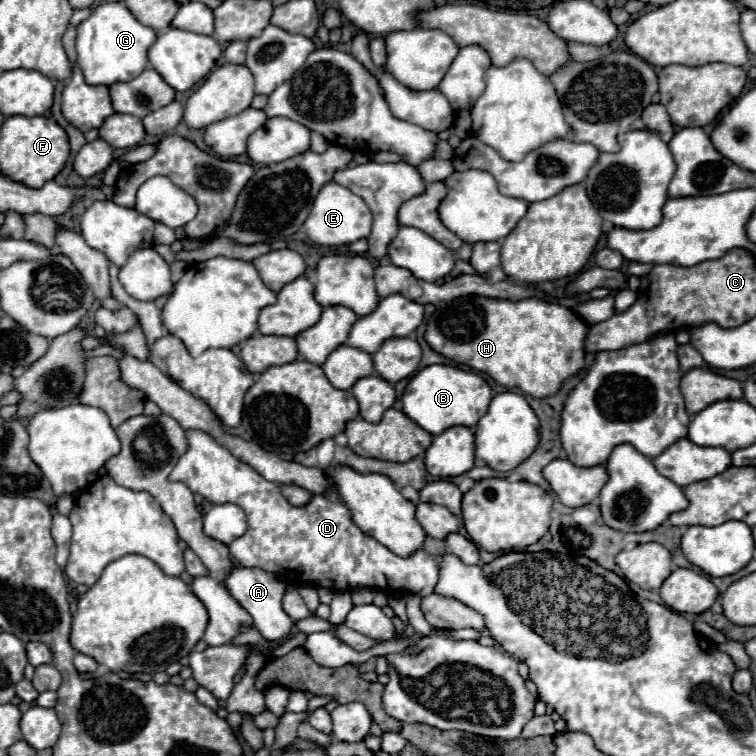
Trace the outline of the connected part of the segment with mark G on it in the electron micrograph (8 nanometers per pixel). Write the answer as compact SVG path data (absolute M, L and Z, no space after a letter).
M102 2L92 8L92 14L78 24L76 52L78 66L88 84L110 86L114 82L128 82L148 66L148 48L156 40L156 32L140 24L124 2Z

